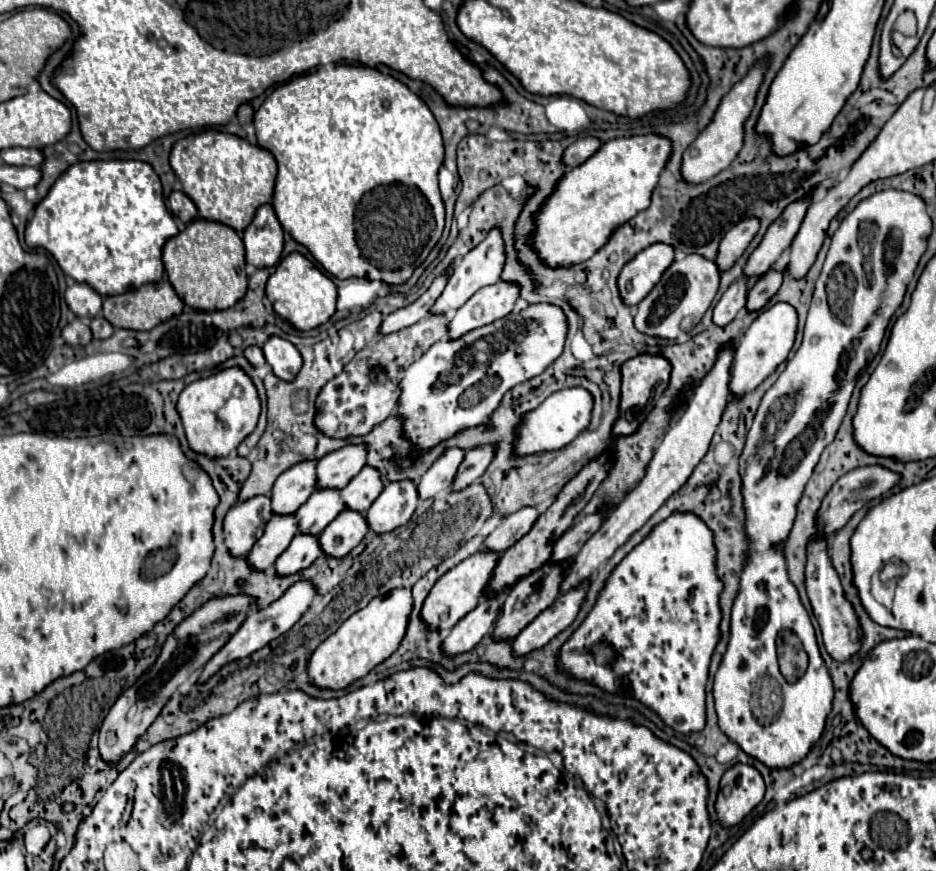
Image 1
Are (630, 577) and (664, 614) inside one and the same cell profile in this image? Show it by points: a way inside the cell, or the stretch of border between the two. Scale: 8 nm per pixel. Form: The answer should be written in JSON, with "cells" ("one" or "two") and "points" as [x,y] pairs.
{"cells":"one","points":[[638,585],[650,595],[663,614]]}

